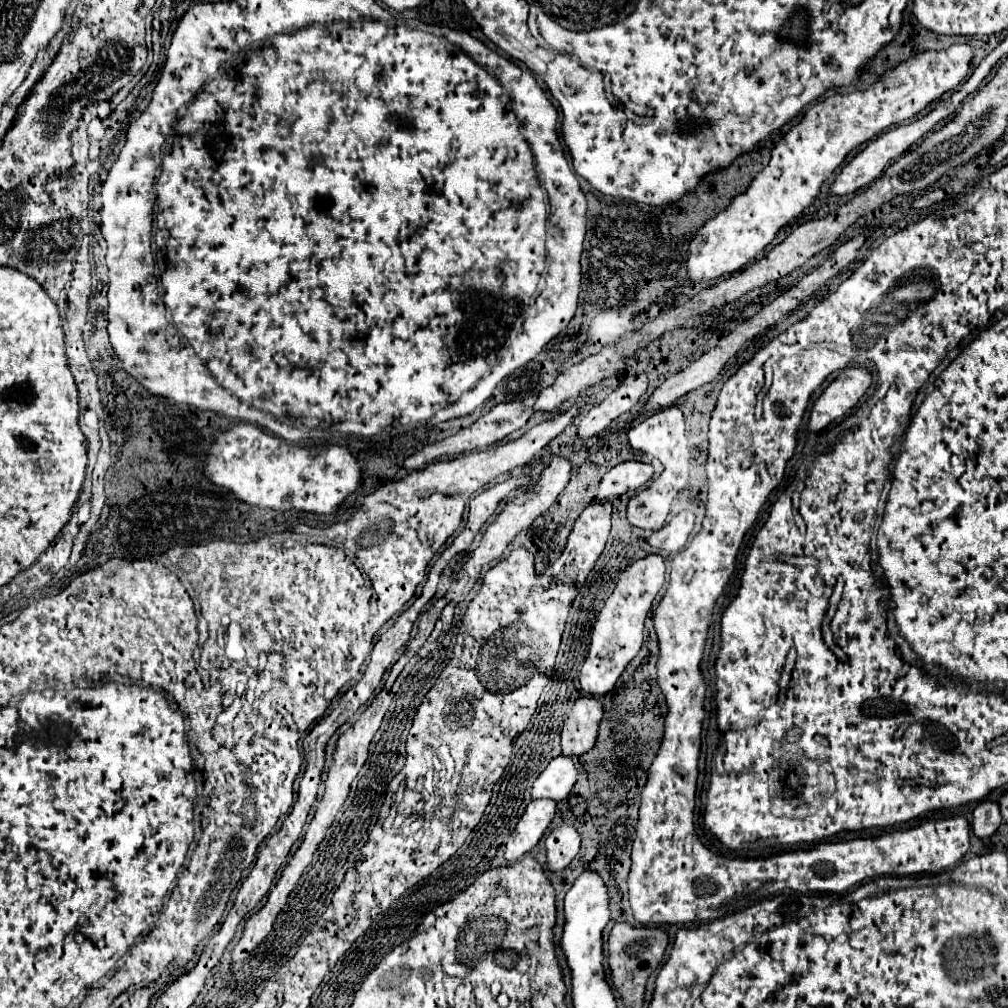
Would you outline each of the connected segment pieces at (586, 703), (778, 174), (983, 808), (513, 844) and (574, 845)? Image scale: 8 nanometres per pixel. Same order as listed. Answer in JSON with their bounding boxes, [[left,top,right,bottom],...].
[[561,697,603,757],[689,45,971,281],[973,799,1002,837],[505,799,557,863],[545,825,581,871]]

